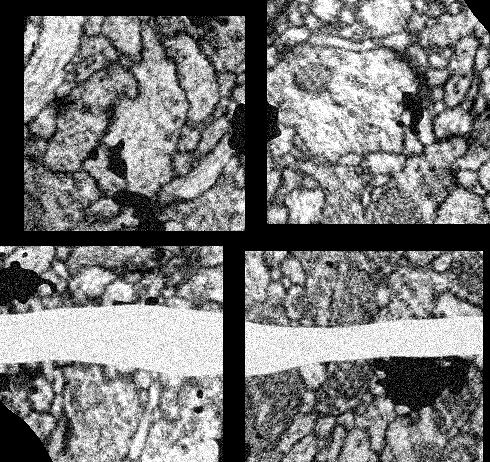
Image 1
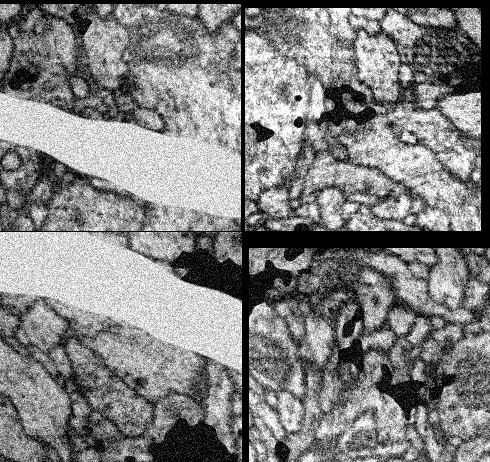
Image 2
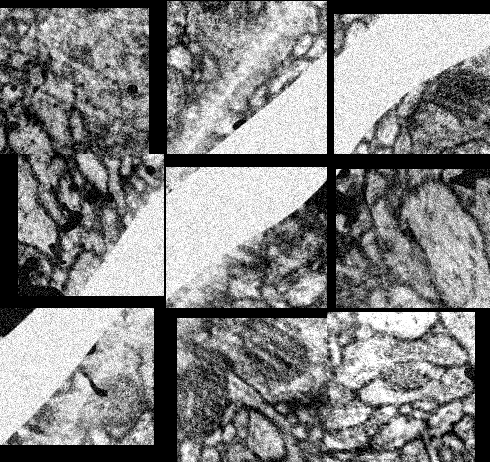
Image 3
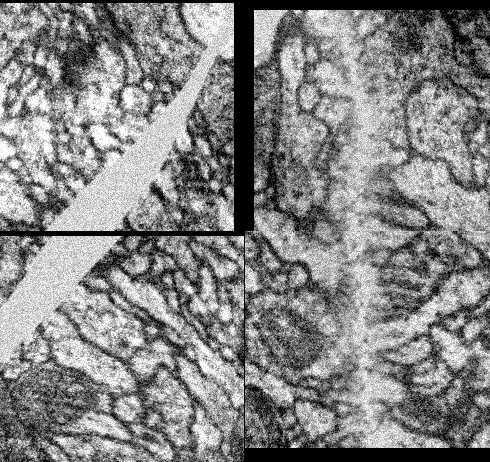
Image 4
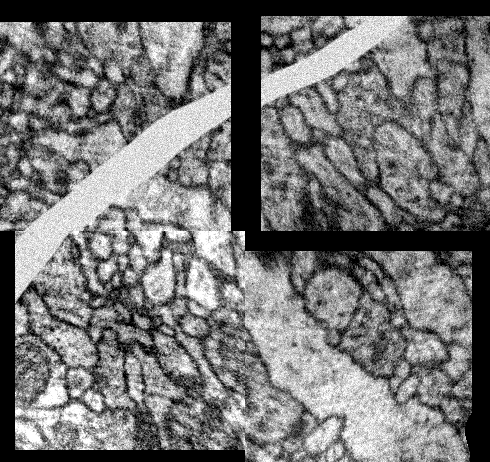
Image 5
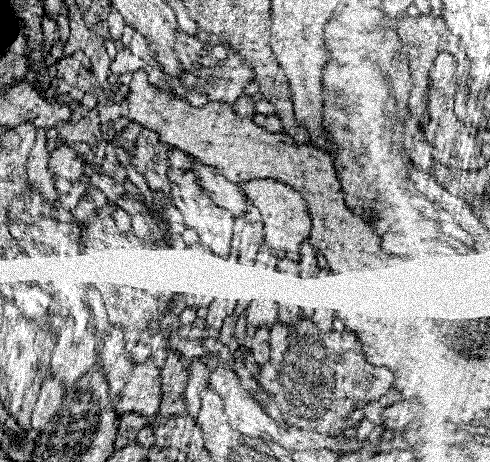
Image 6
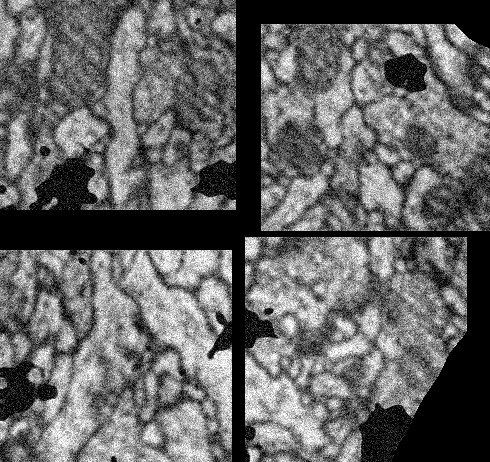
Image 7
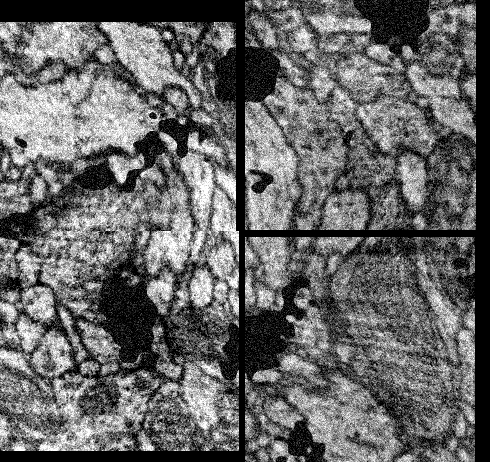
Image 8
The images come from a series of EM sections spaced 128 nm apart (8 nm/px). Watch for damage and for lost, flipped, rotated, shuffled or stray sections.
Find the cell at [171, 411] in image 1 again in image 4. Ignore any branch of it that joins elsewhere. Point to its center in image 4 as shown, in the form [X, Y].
[133, 99]

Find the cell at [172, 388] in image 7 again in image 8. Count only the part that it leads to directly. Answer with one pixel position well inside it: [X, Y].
[176, 98]

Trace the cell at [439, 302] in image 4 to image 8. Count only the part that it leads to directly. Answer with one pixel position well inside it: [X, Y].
[292, 363]

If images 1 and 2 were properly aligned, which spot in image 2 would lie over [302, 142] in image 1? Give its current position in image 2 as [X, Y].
[275, 189]

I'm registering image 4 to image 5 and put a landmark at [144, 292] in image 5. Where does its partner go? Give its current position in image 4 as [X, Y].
[191, 316]

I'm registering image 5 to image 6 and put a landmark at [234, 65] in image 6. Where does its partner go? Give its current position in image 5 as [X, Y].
[122, 78]

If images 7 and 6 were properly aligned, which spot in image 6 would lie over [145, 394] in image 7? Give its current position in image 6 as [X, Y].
[243, 66]

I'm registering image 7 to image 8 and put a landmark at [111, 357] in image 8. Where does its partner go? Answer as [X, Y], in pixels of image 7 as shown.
[385, 172]

